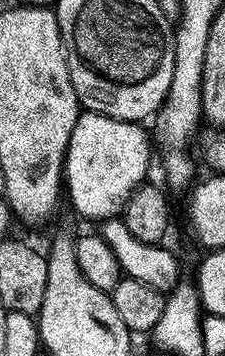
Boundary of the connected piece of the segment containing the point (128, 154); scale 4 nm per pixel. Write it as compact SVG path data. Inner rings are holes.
M83 110L79 114L76 125L72 129L64 164L64 195L65 198L70 198L76 214L95 221L121 216L128 197L132 197L135 189L147 178L146 170L150 167L152 139L148 131L146 136L146 131L142 127L145 126L129 119L113 119L95 111Z

